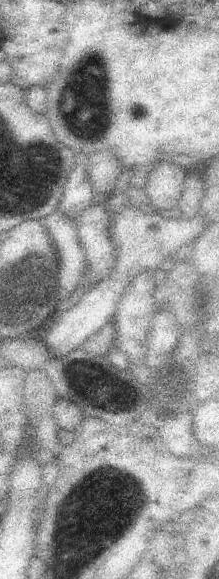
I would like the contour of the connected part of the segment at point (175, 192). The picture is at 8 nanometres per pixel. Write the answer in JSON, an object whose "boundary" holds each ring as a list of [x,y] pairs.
{"boundary":[[[162,162],[156,166],[156,170],[150,172],[148,196],[156,212],[164,215],[172,214],[172,208],[178,204],[184,192],[184,180],[186,180],[184,168],[172,162]]]}

